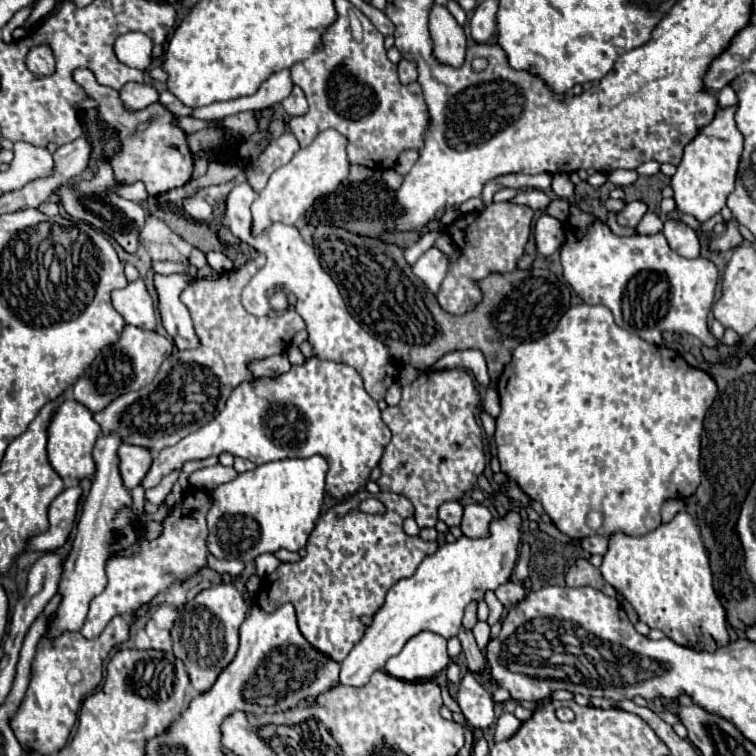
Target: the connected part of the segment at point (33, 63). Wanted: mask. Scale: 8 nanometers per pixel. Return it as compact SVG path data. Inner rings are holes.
M37 46L29 52L26 60L27 67L34 74L46 76L55 69L55 59L48 46Z

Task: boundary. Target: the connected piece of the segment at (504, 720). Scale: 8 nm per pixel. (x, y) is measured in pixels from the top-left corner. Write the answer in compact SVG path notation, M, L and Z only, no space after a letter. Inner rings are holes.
M501 716L496 721L493 740L495 742L503 742L503 740L511 738L519 730L519 726L521 726L521 722L515 716Z

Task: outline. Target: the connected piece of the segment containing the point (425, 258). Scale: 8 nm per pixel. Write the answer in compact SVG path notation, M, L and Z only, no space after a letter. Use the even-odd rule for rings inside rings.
M429 248L429 250L413 264L413 274L415 274L417 278L421 278L421 280L425 282L425 286L427 286L433 294L437 294L443 278L447 276L449 264L451 264L451 258L449 258L445 252L441 252L439 248Z

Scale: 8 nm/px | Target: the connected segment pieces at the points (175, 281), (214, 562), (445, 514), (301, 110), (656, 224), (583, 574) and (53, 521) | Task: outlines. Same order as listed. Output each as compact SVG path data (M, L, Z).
M155 274L153 282L159 294L159 314L161 314L163 326L167 334L175 340L175 346L179 350L199 346L199 338L193 330L189 310L179 298L185 286L191 282L191 278L187 274L169 274L169 276Z
M209 554L209 558L207 558L207 564L209 564L209 568L217 570L219 574L231 574L231 576L241 574L243 568L245 568L245 564L243 564L241 560L217 560L217 558L213 558L211 554Z
M445 502L439 508L439 520L447 526L459 526L459 518L463 516L463 506L459 502Z
M293 86L291 94L281 104L289 116L301 116L307 112L307 98L299 86Z
M647 212L647 214L641 218L639 226L637 226L637 232L639 232L639 234L657 234L657 232L661 232L661 230L663 230L663 220L661 220L657 214L651 214L651 212Z
M583 558L577 560L577 562L569 568L565 580L567 580L567 586L591 586L591 588L603 590L603 592L609 594L609 596L615 596L615 590L603 580L601 572L599 572L595 566L591 566L589 560L583 560Z
M67 488L63 490L53 502L51 502L51 510L49 510L49 530L45 534L37 534L35 538L31 538L29 548L37 550L37 552L49 552L49 550L57 550L61 548L67 538L69 532L73 528L75 522L75 514L77 514L77 502L81 498L81 488Z

